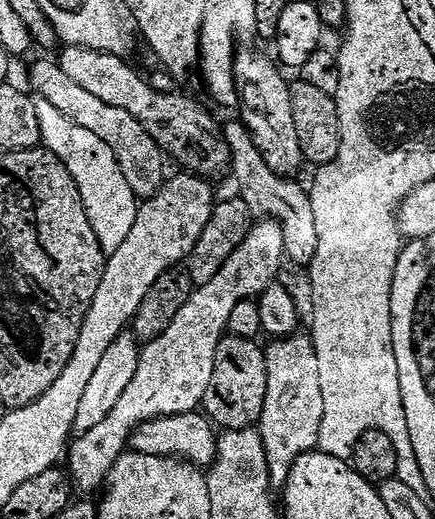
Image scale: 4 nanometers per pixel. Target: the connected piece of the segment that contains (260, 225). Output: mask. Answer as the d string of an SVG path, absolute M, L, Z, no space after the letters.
M269 219L259 220L240 243L240 247L229 256L228 262L204 285L197 286L191 293L188 303L180 309L176 318L156 340L147 342L142 348L140 363L137 365L136 375L124 395L120 395L120 403L112 407L112 415L104 419L104 423L92 427L88 432L75 436L68 446L68 472L74 488L79 494L94 495L98 488L101 490L107 484L112 467L127 452L130 444L130 434L136 426L148 419L156 419L164 415L180 415L193 413L206 400L206 392L212 383L212 372L215 370L216 348L222 342L227 332L229 316L237 303L247 299L258 299L270 285L279 280L278 272L284 266L286 255L286 240L284 231L278 222Z

